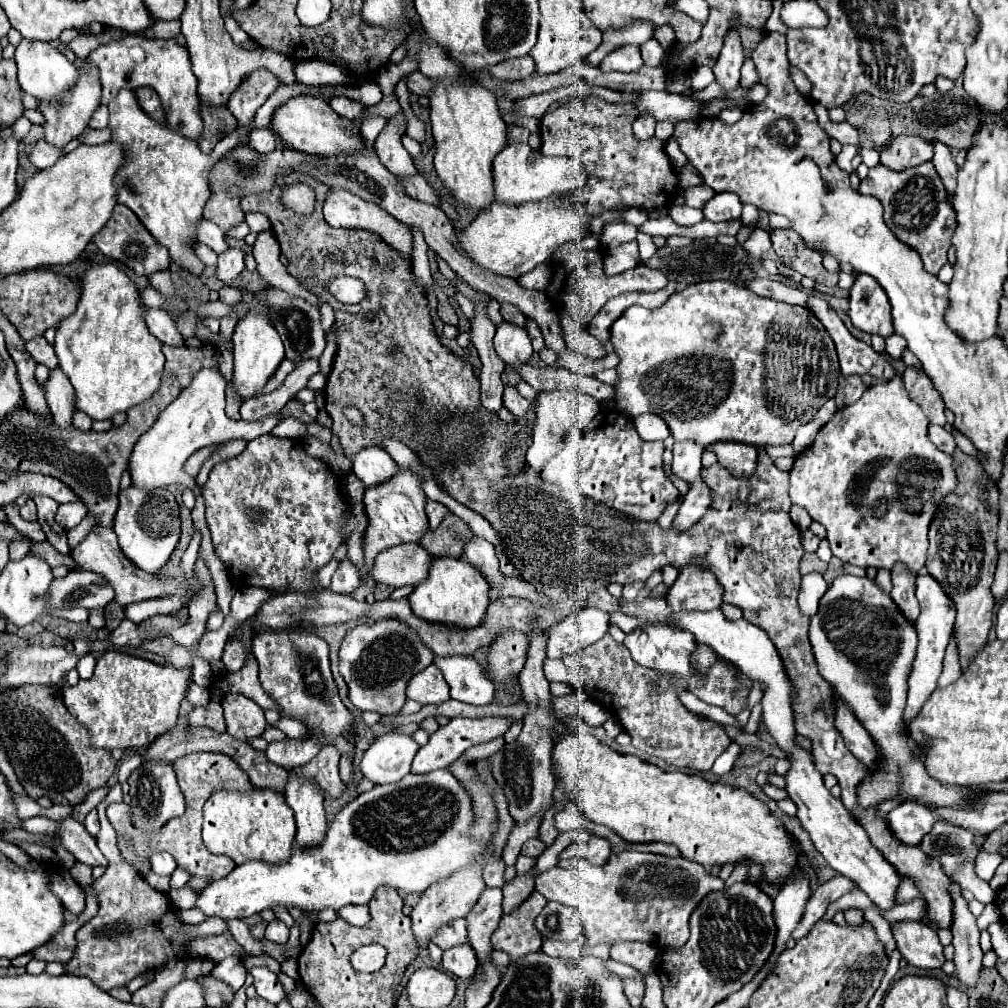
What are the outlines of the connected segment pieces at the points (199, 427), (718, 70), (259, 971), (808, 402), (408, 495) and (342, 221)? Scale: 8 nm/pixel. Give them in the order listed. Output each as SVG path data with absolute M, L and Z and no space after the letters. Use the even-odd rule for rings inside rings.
M200 369L192 383L182 389L182 393L160 413L156 423L136 441L130 457L130 475L132 483L144 489L168 487L172 483L182 483L184 487L196 487L194 479L184 473L184 461L198 449L206 445L218 445L234 439L256 439L264 433L270 433L278 423L280 415L270 415L258 423L234 421L224 413L226 407L226 379L220 369Z
M730 31L726 35L726 43L724 43L724 47L720 51L718 61L712 67L716 83L724 89L724 93L730 93L730 91L734 91L738 87L742 63L744 63L744 53L742 53L740 35L736 31Z
M254 967L248 971L254 977L254 987L258 991L258 995L270 1003L280 1003L284 997L284 989L282 983L278 981L276 973L272 973L266 967Z
M704 281L704 283L694 283L688 285L684 291L674 293L662 307L658 309L644 309L644 307L630 307L626 309L626 313L612 325L612 335L610 341L614 345L614 351L620 357L620 365L618 369L618 377L620 383L616 385L616 397L618 397L618 409L628 415L628 417L638 417L642 413L654 413L658 417L662 417L668 427L670 433L676 441L696 441L700 443L704 449L708 449L712 443L716 441L738 441L738 443L748 443L748 445L788 445L794 441L796 429L808 421L812 421L812 417L816 415L816 411L836 395L836 387L838 387L838 355L834 349L834 341L830 339L830 335L826 333L824 325L818 321L818 317L814 317L808 309L798 307L798 305L784 305L772 299L764 299L758 297L756 293L752 293L748 287L740 287L732 281ZM768 369L772 373L772 379L768 381Z
M400 469L396 477L392 477L390 481L386 481L382 485L376 485L364 493L368 527L366 527L364 545L362 545L362 549L364 549L364 569L360 571L362 581L372 581L370 571L372 571L374 559L380 551L394 547L394 545L420 541L420 537L428 531L428 517L424 513L424 505L426 505L426 495L422 491L422 483L408 469Z
M330 187L328 197L324 201L324 219L332 225L332 227L358 227L358 229L368 229L374 231L376 235L380 235L388 245L392 245L392 249L396 249L408 263L412 263L412 229L402 225L398 219L390 217L382 207L378 207L376 203L368 203L364 199L360 199L358 195L346 191L346 189L338 189L338 187Z

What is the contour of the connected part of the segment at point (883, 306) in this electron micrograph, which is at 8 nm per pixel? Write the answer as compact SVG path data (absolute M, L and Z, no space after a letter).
M858 275L850 291L850 309L848 317L854 327L870 335L890 337L894 333L890 321L890 303L882 287L872 277Z

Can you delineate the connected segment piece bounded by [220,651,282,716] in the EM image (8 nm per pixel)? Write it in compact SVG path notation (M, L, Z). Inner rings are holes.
M248 653L246 665L236 671L236 673L228 673L222 681L222 695L220 699L234 691L234 693L242 693L246 697L252 699L264 710L277 710L282 716L282 711L269 695L266 695L266 691L260 687L260 681L258 681L258 663L253 653Z

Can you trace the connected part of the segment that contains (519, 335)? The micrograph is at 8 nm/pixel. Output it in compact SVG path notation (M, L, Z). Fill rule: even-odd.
M502 323L496 329L494 349L502 363L512 371L518 371L518 367L528 363L528 359L532 357L532 343L528 339L526 329L510 323Z

